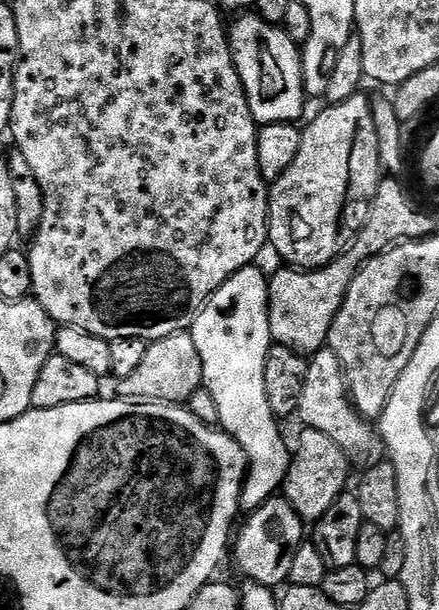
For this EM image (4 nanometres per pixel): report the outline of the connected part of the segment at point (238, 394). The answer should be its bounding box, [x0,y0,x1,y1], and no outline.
[189,264,292,511]

